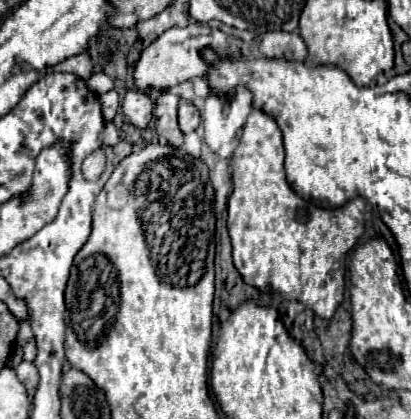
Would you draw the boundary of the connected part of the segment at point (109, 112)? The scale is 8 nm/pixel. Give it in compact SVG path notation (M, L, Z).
M108 90L106 94L102 94L100 96L100 106L102 106L104 122L112 122L116 112L118 112L118 106L120 106L120 98L118 98L116 90Z

